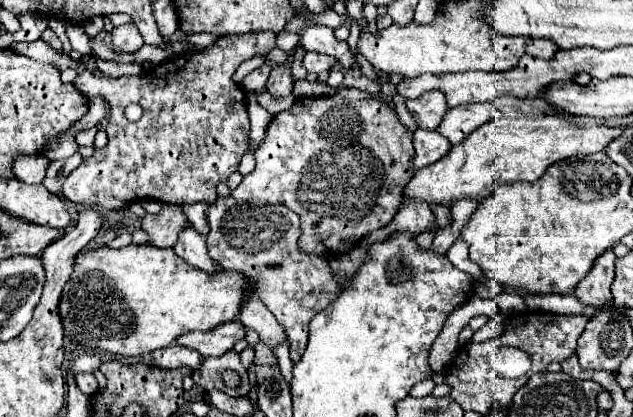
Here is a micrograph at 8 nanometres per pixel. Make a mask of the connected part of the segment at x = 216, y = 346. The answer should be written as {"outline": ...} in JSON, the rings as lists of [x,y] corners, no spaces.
{"outline":[[[240,323],[230,325],[218,325],[218,329],[210,333],[184,333],[184,337],[178,337],[178,345],[196,349],[202,357],[216,357],[224,351],[232,349],[236,341],[244,337],[244,329]]]}

